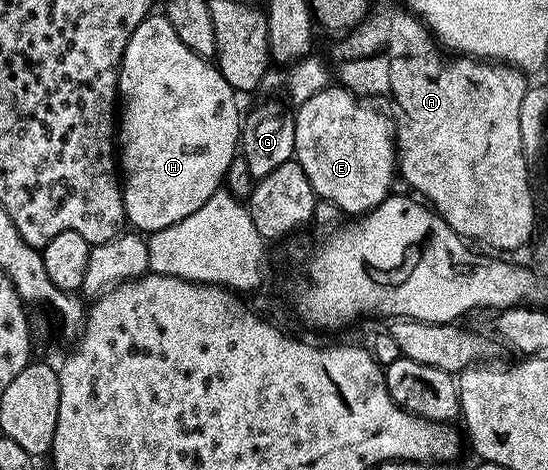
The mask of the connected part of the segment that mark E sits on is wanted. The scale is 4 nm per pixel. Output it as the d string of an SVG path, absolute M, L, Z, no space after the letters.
M330 85L325 88L324 91L320 91L319 93L315 93L315 97L311 97L311 101L303 101L299 106L296 108L297 115L294 114L292 116L293 124L295 125L295 149L293 150L294 156L295 156L295 162L300 165L300 167L303 169L303 173L307 173L307 181L311 181L311 189L316 193L318 200L325 200L329 202L333 206L337 206L339 211L341 213L344 213L346 216L347 214L353 215L349 217L360 217L365 214L367 211L374 211L375 208L377 208L378 205L380 205L381 202L383 202L385 199L389 198L391 192L394 190L393 187L393 175L395 179L395 172L397 171L397 153L395 150L395 131L394 128L391 126L390 120L388 118L385 119L383 116L380 115L379 112L376 111L373 107L368 107L368 102L362 101L358 96L354 95L352 92L346 91L344 87L340 85Z

